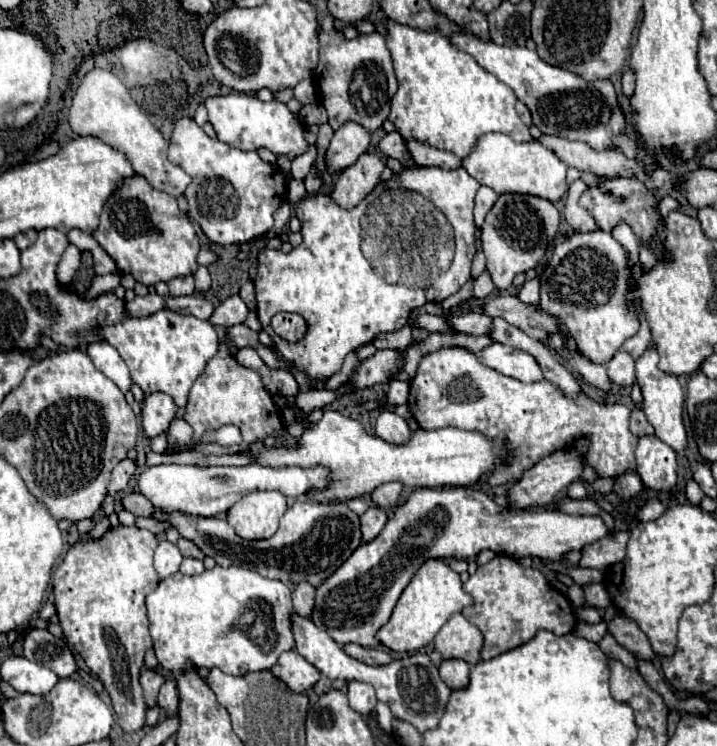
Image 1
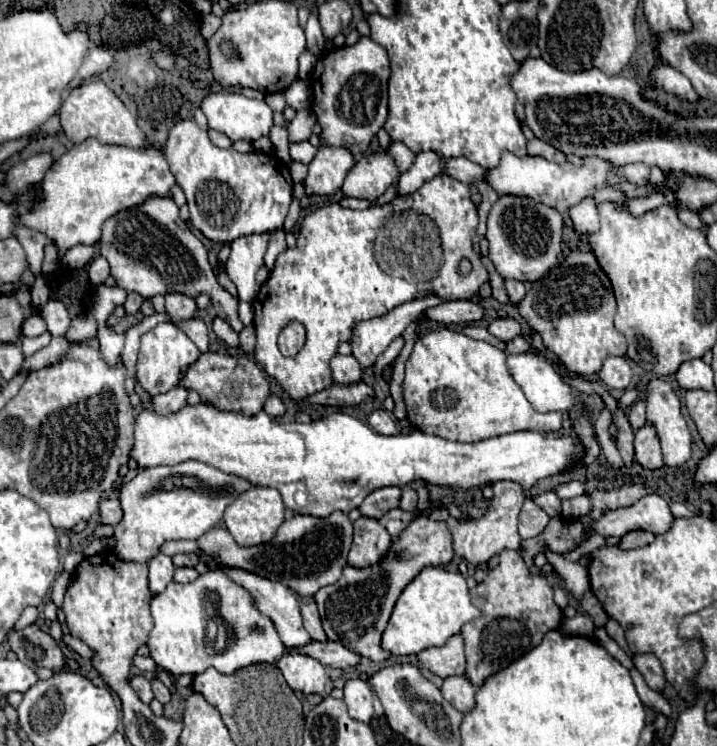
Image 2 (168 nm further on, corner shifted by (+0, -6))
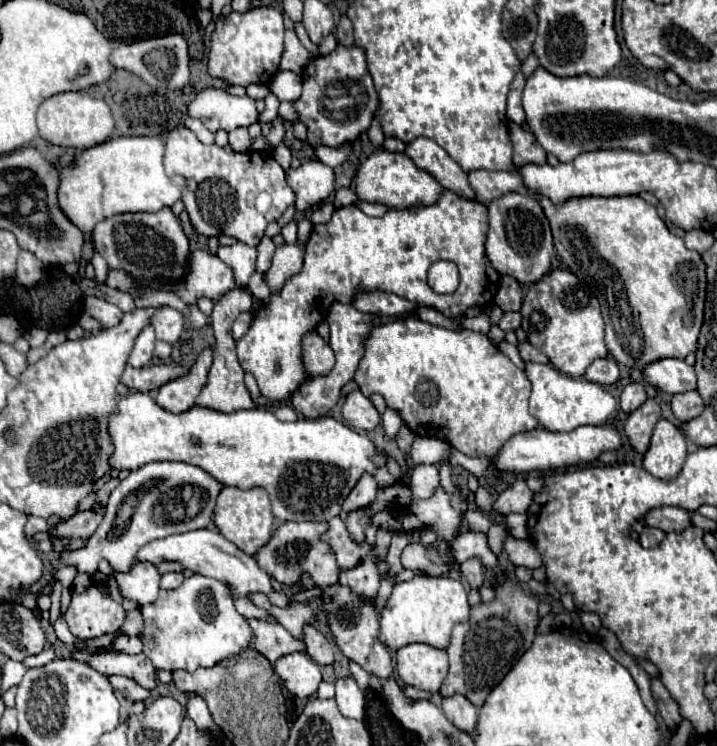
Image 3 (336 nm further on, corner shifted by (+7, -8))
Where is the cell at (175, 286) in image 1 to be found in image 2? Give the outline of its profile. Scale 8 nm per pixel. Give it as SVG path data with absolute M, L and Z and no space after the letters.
M167 294L165 296L165 314L171 322L191 320L195 316L195 300L187 298L185 294Z

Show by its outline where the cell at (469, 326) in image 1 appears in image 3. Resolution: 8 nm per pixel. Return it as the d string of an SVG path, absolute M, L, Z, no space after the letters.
M506 312L506 314L500 318L498 326L500 326L504 332L516 330L516 328L520 326L520 312Z

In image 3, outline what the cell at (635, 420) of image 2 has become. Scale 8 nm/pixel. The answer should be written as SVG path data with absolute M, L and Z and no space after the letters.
M628 384L624 386L622 390L622 396L620 396L620 406L622 406L622 412L624 414L630 414L634 412L636 408L640 408L646 400L646 392L644 392L644 386L642 384Z

